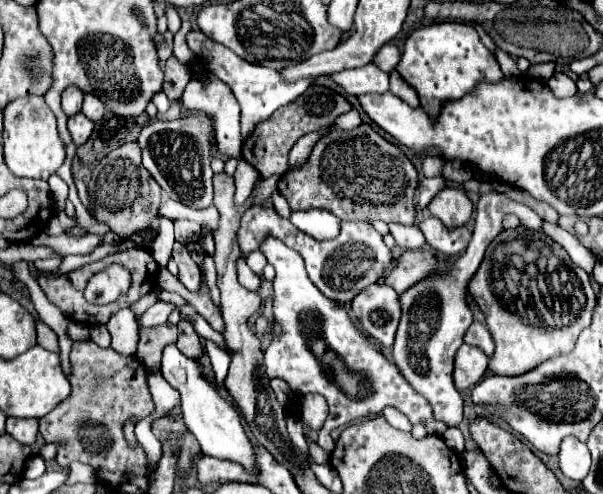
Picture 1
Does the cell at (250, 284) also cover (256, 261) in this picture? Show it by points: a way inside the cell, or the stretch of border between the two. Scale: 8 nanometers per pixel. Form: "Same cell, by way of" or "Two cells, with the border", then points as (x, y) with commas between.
Two cells, with the border (244, 257), (247, 266), (253, 272), (255, 272), (257, 276), (262, 277)

